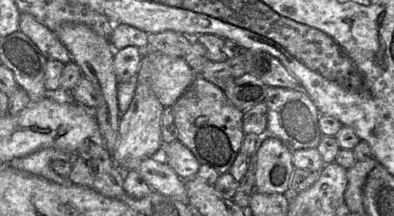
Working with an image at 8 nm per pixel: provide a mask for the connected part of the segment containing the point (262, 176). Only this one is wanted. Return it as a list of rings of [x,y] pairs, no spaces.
[[[275,137],[263,139],[256,152],[256,192],[290,195],[289,182],[295,170],[292,153]]]

